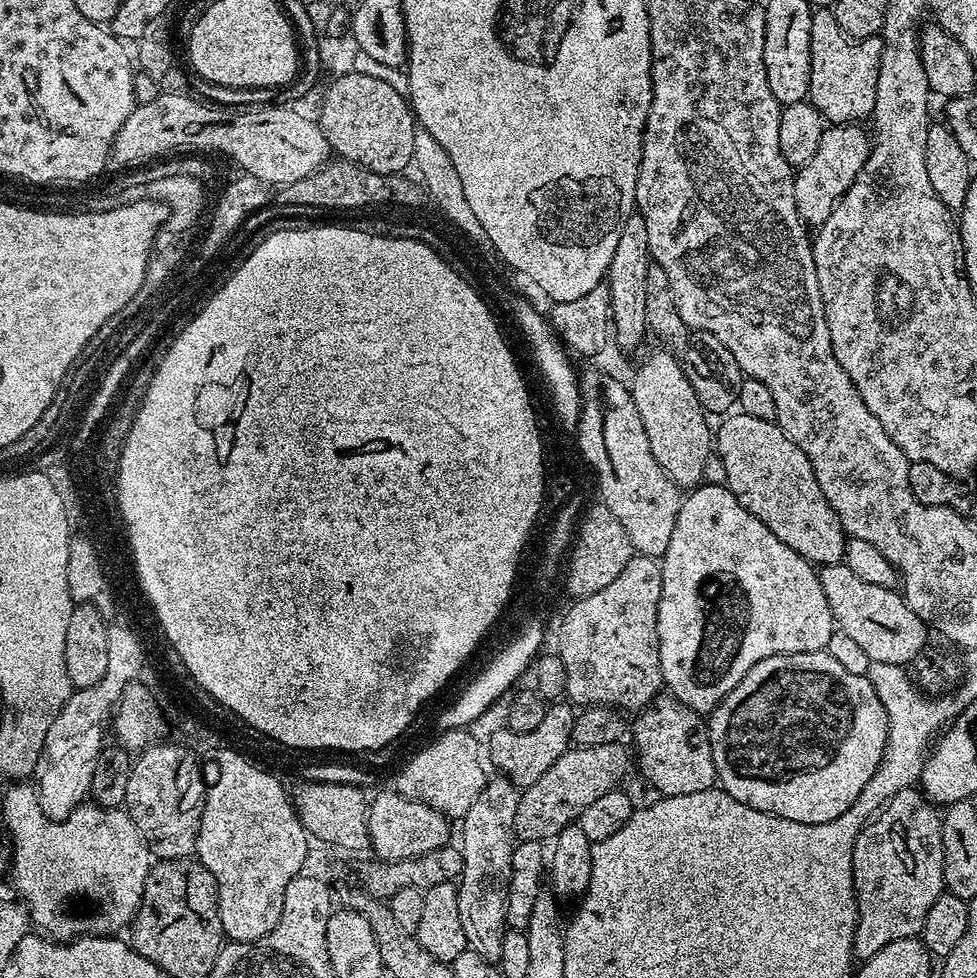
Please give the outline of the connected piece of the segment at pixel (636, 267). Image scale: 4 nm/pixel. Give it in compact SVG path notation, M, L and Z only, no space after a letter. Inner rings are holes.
M633 210L622 226L622 235L618 237L614 258L610 258L606 277L611 304L610 332L614 337L614 344L616 340L617 346L624 352L638 347L644 336L646 337L645 283L647 266L651 260L650 238L646 238L646 222L639 211Z

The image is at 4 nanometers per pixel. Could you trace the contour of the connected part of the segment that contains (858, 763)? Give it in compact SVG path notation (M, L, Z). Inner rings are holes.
M826 650L762 658L720 699L706 723L722 791L754 810L803 824L834 822L850 810L878 770L888 737L886 710L867 676L850 674Z

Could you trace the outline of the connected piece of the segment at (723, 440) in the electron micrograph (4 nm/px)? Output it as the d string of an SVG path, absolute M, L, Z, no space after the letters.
M737 411L728 414L714 432L714 448L720 452L720 464L724 467L723 479L726 487L775 534L790 550L794 550L802 558L806 558L813 566L838 564L844 559L846 533L838 514L834 514L834 506L826 502L826 494L822 494L822 486L818 486L818 478L810 466L810 458L790 442L790 438L781 429L775 420L750 418L750 414Z

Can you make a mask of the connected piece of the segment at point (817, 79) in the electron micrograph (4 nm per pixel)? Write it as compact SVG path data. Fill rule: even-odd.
M831 7L816 8L810 22L810 86L807 99L824 115L829 125L867 121L878 94L878 66L883 39L871 36L854 40L840 29Z

